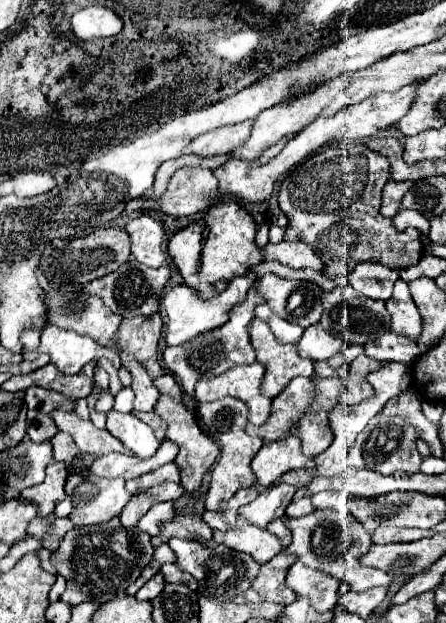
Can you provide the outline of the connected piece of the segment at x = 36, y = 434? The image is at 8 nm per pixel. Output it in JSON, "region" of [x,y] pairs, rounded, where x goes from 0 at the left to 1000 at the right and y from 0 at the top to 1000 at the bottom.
{"region":[[[70,621],[56,628],[56,647],[65,653],[61,666],[61,698],[74,711],[101,711],[128,695],[128,682],[114,673],[119,657],[168,657],[159,640],[128,628],[105,628],[96,621]]]}

